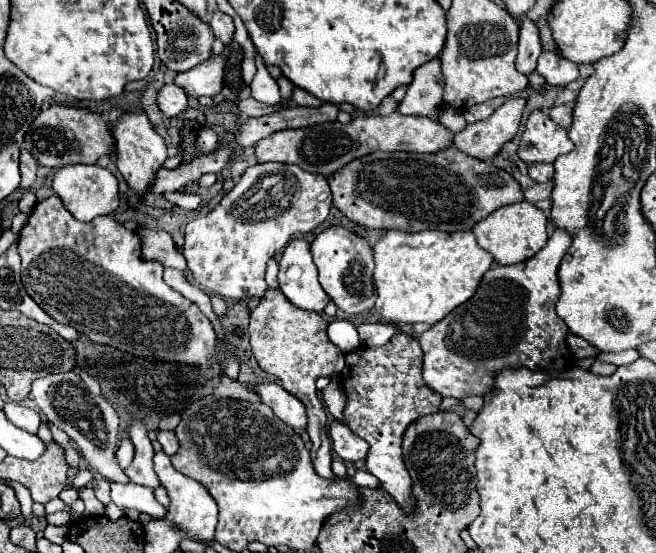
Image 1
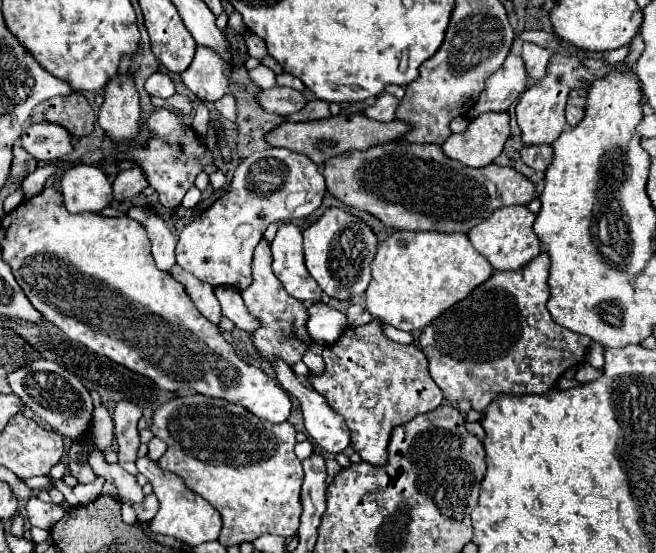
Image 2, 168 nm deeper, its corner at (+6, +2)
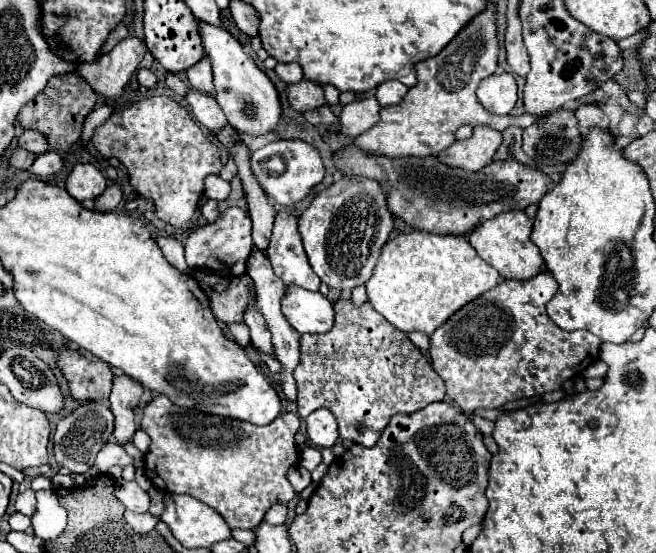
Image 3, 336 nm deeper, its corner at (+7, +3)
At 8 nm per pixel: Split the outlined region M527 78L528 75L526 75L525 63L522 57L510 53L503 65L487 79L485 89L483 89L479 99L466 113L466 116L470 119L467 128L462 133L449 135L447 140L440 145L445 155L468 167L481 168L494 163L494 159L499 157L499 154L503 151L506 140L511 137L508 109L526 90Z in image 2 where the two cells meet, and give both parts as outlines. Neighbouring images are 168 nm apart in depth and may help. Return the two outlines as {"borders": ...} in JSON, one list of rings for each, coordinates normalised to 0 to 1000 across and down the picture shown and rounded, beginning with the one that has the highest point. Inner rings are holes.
{"borders":[[[[777,96],[767,118],[742,143],[739,161],[710,210],[721,217],[745,201],[774,201],[777,190],[802,163],[803,141],[796,103]]],[[[745,201],[716,217],[715,226],[704,241],[688,242],[671,266],[678,280],[694,291],[700,291],[713,302],[741,302],[747,295],[753,295],[753,288],[761,284],[771,253],[777,250],[776,231],[776,203],[774,201]]]]}

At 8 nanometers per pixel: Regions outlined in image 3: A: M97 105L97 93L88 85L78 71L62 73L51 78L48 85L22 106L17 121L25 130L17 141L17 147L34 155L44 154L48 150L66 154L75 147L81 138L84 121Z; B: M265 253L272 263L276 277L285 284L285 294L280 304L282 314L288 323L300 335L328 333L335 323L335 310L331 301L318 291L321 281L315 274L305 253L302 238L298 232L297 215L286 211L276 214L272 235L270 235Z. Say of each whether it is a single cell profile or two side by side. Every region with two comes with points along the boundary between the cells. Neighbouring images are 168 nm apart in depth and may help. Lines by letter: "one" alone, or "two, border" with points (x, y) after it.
A: two, border (25, 130), (34, 129), (39, 131), (46, 138), (50, 149)
B: two, border (285, 285), (295, 284), (305, 289), (317, 291)

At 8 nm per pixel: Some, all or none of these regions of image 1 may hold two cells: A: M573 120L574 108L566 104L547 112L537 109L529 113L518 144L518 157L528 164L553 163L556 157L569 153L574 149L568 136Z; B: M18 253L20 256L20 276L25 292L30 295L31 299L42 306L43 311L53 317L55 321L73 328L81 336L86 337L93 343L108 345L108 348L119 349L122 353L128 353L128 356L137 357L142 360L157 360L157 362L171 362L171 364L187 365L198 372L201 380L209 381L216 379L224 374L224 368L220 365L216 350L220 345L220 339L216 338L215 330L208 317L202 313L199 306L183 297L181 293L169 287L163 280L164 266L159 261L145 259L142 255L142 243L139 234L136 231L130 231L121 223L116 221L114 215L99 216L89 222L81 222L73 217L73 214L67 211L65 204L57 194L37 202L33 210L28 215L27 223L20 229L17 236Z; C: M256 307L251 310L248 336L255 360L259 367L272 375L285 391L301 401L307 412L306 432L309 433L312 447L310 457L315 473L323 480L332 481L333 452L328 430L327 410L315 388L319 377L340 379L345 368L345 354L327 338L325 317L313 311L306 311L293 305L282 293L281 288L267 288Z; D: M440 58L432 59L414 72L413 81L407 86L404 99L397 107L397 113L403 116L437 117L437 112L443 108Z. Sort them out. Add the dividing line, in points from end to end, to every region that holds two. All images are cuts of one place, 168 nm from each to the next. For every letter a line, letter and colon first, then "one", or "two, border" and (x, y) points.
A: two, border (547, 111), (553, 120), (567, 130)
B: one
C: one
D: one

